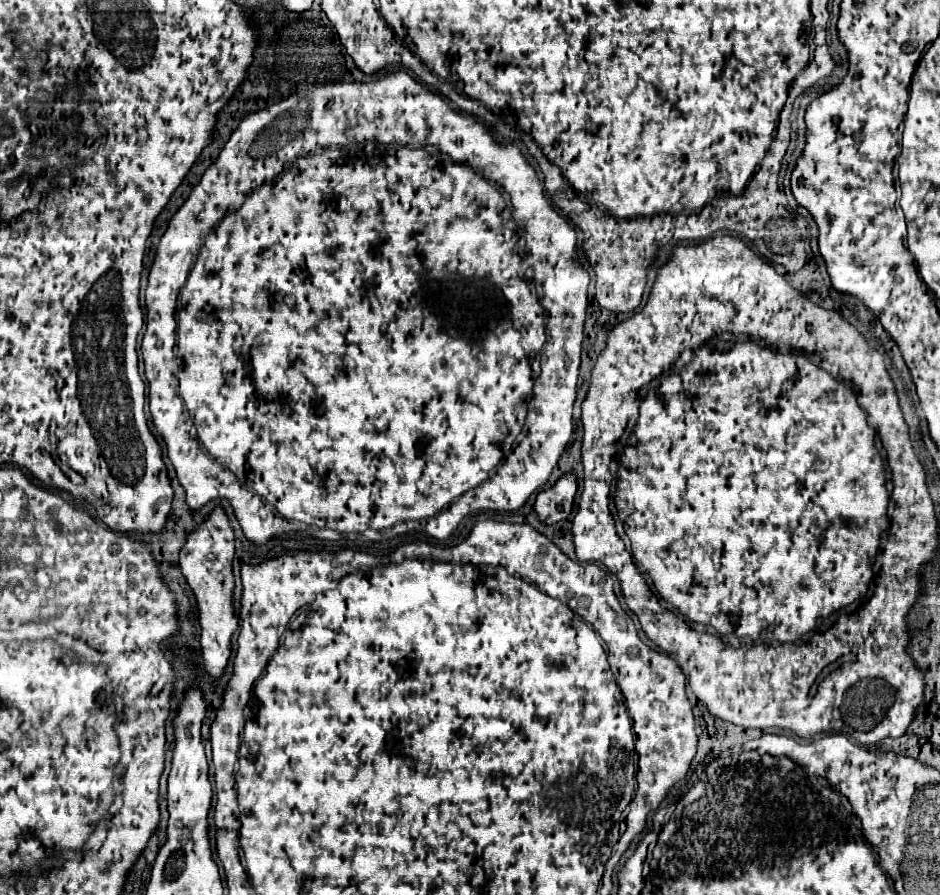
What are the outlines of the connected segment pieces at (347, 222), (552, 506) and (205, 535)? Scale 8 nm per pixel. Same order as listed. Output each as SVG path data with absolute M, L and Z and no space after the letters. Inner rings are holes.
M400 71L400 73L390 73L390 75L386 75L386 77L380 77L378 81L374 81L374 83L330 83L330 85L324 85L324 87L312 87L312 89L308 89L308 91L302 91L302 93L294 93L294 95L290 95L288 99L284 99L284 101L280 101L280 103L276 103L276 105L270 105L270 107L266 107L266 109L260 109L260 111L256 111L256 113L250 113L238 127L236 127L236 131L230 135L230 139L228 139L228 143L224 145L224 149L220 151L220 155L218 155L218 159L206 169L206 173L202 175L202 179L200 179L200 183L194 187L194 191L192 191L192 195L188 197L188 201L178 209L178 213L170 219L170 223L168 223L168 229L166 229L166 233L162 235L162 239L160 239L160 245L158 245L158 251L156 251L156 259L154 259L154 265L152 265L152 269L150 269L150 277L148 277L148 289L146 289L146 333L144 333L144 339L142 339L142 359L144 359L144 367L146 367L146 379L148 379L148 403L150 403L150 415L152 415L152 423L154 423L154 427L156 427L156 431L162 435L162 439L164 439L164 443L166 443L166 449L168 449L168 459L172 461L172 465L174 465L174 469L176 469L176 477L178 477L178 481L180 481L180 485L184 487L184 491L186 491L186 503L190 505L190 509L200 509L204 503L208 503L210 499L228 499L230 503L232 503L232 507L234 507L234 513L238 515L238 523L240 523L240 527L242 527L242 531L244 531L244 535L250 539L250 541L254 541L254 543L262 543L264 539L270 539L270 537L274 537L274 535L280 535L280 533L284 533L284 531L306 531L306 533L310 533L310 535L314 535L314 537L320 537L320 539L340 539L340 537L346 537L346 535L342 535L342 533L350 533L350 531L354 531L354 533L362 533L365 532L365 536L367 541L370 542L381 542L383 537L380 532L373 530L373 529L382 529L382 527L392 527L392 525L396 525L396 523L402 523L402 521L410 521L410 519L428 519L426 521L426 525L424 525L424 531L430 535L430 537L434 537L434 539L448 539L450 537L450 533L456 529L456 525L458 525L458 521L464 517L464 515L468 515L468 513L474 513L474 511L480 511L480 509L498 509L498 511L516 511L516 509L520 509L526 501L528 501L528 497L538 489L538 487L542 487L546 481L548 481L548 477L550 477L550 473L552 473L552 469L556 467L556 463L558 463L558 459L560 459L560 455L562 455L562 451L564 451L564 447L568 445L568 441L570 441L570 435L572 435L572 403L574 403L574 399L576 399L576 381L578 381L578 365L580 365L580 343L582 343L582 339L584 339L584 333L582 333L582 327L584 327L584 317L586 317L586 307L588 307L588 299L586 299L586 291L588 291L588 283L590 283L590 277L588 277L588 273L574 261L574 245L576 245L576 229L566 221L566 217L560 213L560 211L556 211L554 207L552 207L552 203L548 201L548 197L546 197L546 193L544 193L544 187L542 187L542 183L540 183L540 179L538 179L538 175L536 175L536 171L528 165L528 161L524 159L524 155L520 153L520 149L516 147L516 145L508 145L508 147L502 147L502 145L496 145L494 143L494 139L490 137L490 133L488 133L488 129L484 127L484 123L482 121L474 119L474 117L468 117L468 115L464 115L464 113L458 113L458 111L454 111L442 97L440 97L440 93L438 91L434 91L434 89L428 89L428 87L424 87L424 85L420 85L418 81L414 81L414 77L410 77L408 73L404 73L404 71ZM396 145L400 145L400 147L404 147L404 145L436 145L436 147L440 147L440 153L436 153L436 149L410 149L410 147L404 147L404 149L396 149ZM250 149L278 149L276 153L270 153L270 155L262 155L262 157L254 157L254 155L250 155ZM288 161L288 169L284 169L284 163ZM180 295L180 301L182 301L182 311L180 311L180 317L178 317L178 363L176 357L174 357L174 345L177 342L177 320L176 320L176 297ZM236 477L240 479L240 481L244 481L248 487L252 487L258 495L262 495L262 497L256 497L256 493L252 493L244 483L240 483L240 481L236 481ZM308 525L316 525L316 527L330 527L330 529L336 529L336 531L340 531L340 533L336 533L336 531L330 531L330 529L314 529L314 527L308 527Z
M564 473L550 489L544 489L538 493L534 511L538 513L538 517L544 523L548 523L548 525L558 523L570 515L576 491L578 491L576 475Z
M216 507L208 519L204 519L188 537L180 551L180 569L186 577L188 585L192 587L198 607L200 607L200 625L202 625L202 661L208 669L212 679L222 675L230 659L230 639L238 627L238 617L232 609L232 589L234 589L234 575L232 575L232 559L234 559L234 533L228 523L228 517L222 507Z

